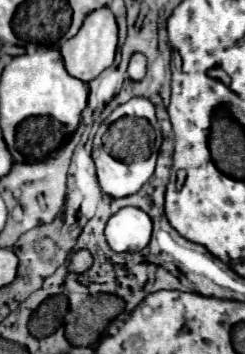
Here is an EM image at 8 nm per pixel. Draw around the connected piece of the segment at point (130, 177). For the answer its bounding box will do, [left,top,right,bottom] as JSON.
[92,97,162,197]

